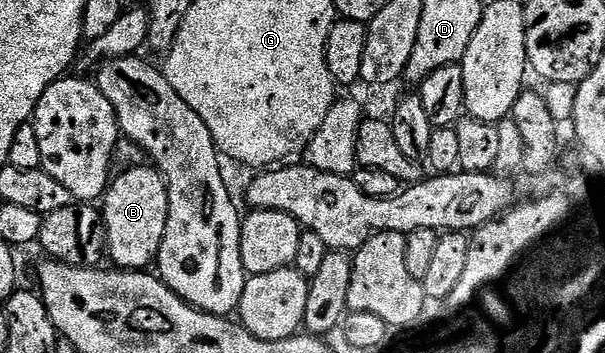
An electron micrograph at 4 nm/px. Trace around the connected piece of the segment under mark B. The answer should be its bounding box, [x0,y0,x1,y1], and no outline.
[102,164,168,271]

